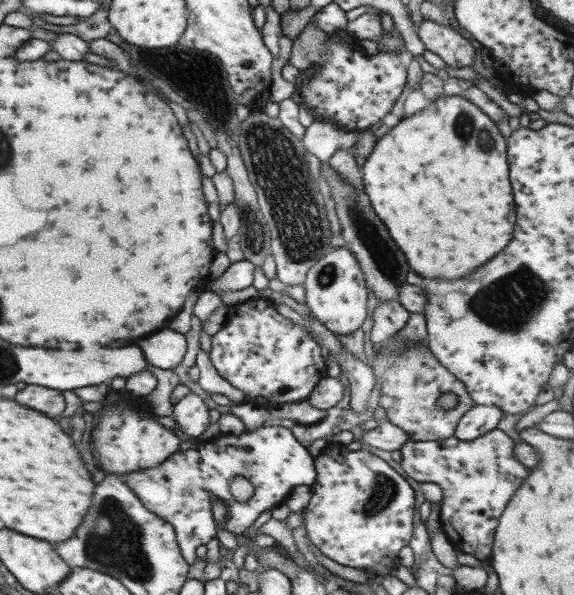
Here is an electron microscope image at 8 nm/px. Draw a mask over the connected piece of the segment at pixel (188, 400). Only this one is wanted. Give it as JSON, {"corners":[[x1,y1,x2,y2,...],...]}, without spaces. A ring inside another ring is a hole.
{"corners":[[193,391,173,406,172,418,180,425,182,432,200,436,210,426,210,402,205,402]]}

